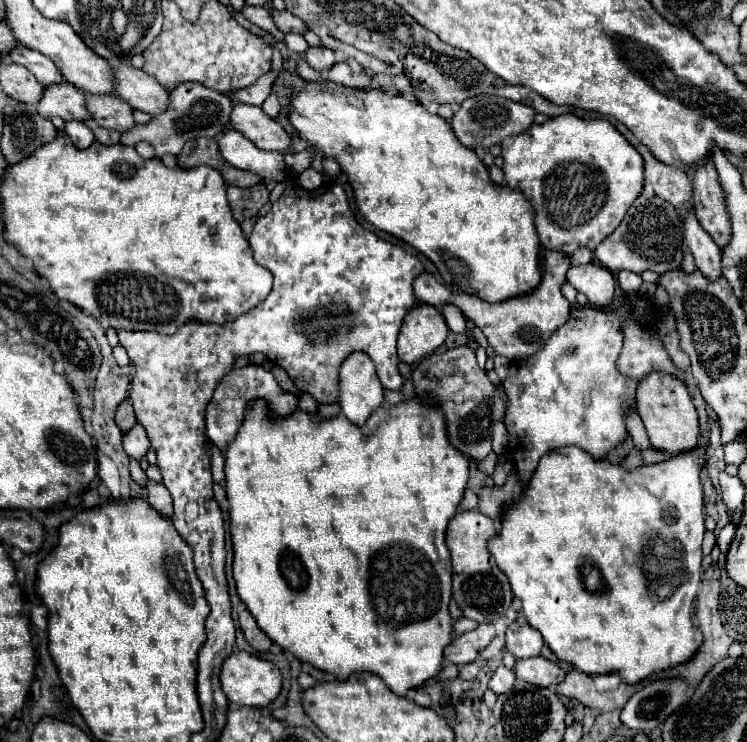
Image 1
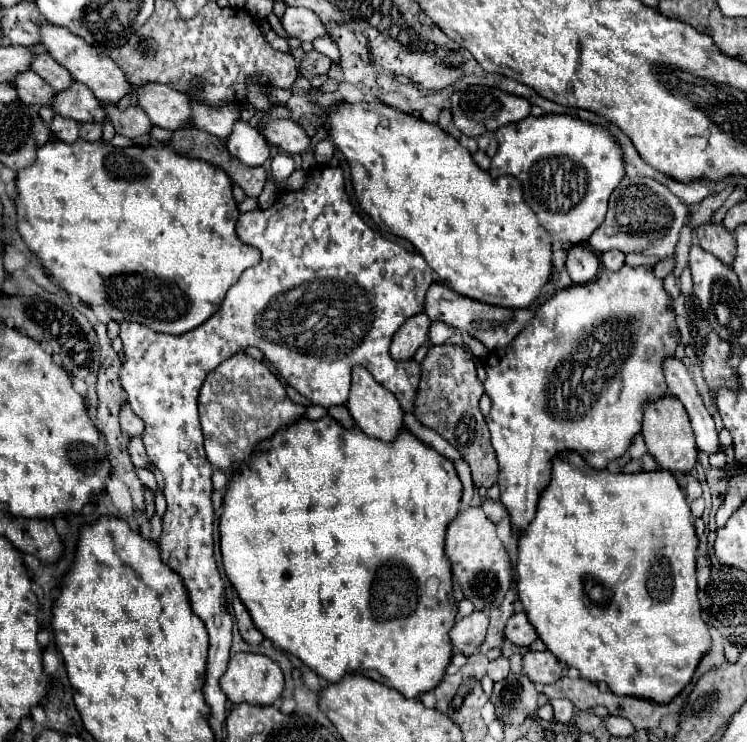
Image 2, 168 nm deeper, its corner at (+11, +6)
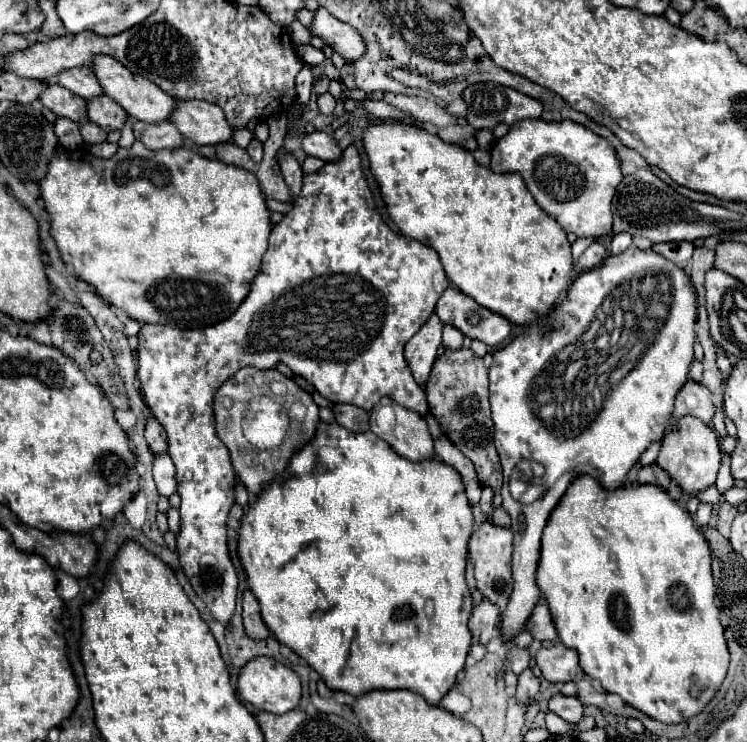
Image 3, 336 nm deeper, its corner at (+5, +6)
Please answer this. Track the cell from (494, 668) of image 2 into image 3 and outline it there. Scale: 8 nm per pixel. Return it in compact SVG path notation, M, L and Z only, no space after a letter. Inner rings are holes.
M513 647L511 653L509 653L509 657L507 657L507 667L509 667L513 673L519 675L523 669L529 667L529 661L531 661L531 653L529 653L527 647L525 647L525 649Z

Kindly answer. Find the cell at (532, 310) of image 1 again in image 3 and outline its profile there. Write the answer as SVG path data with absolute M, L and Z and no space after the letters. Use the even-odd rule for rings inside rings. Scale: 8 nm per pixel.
M455 287L443 293L435 313L443 323L457 327L469 339L483 341L489 347L501 345L511 333L511 323L505 317L481 307Z

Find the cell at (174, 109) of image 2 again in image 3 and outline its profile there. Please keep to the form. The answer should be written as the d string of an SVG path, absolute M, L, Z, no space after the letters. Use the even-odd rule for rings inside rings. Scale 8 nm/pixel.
M177 101L177 109L173 111L171 121L181 129L185 139L191 139L199 145L219 145L219 143L229 143L233 141L233 127L225 119L225 113L221 107L215 103L207 101Z

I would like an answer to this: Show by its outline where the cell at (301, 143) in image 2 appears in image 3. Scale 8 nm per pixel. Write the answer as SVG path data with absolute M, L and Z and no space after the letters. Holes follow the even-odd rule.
M315 131L315 133L305 135L303 137L303 151L307 155L323 159L325 163L339 161L341 155L343 155L343 151L337 145L337 141L333 137L329 137L327 133L323 133L323 131Z

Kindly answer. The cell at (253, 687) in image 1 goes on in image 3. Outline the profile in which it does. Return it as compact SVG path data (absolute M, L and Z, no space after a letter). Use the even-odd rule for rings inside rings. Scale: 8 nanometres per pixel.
M257 657L255 661L249 661L243 667L243 673L239 673L237 679L237 693L241 701L251 703L259 711L269 711L275 715L289 713L299 707L301 701L301 681L295 671L285 667L283 663L271 659L271 657Z

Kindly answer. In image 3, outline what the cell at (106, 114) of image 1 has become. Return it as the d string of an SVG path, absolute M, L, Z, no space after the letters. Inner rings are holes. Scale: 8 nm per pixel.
M165 121L161 125L151 125L151 123L135 123L133 125L137 141L141 141L147 149L151 151L161 151L161 149L179 149L183 147L183 135L179 129L171 123Z

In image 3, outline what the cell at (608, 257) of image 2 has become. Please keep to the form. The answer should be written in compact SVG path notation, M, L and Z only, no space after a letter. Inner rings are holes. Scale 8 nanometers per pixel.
M617 233L617 235L613 235L613 239L611 239L611 253L613 255L617 255L617 253L623 253L629 245L631 245L631 233Z

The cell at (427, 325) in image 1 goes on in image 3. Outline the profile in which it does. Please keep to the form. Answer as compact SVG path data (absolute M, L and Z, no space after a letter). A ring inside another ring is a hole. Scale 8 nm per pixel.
M437 315L429 317L429 321L419 329L415 337L411 337L405 345L405 361L415 377L415 381L425 389L431 367L437 359L437 347L441 345L441 329L443 323Z

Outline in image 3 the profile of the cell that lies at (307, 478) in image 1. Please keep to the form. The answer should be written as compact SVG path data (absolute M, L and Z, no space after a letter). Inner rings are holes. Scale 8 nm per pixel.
M319 423L313 441L305 443L292 455L282 479L271 481L271 485L261 491L257 501L243 515L239 529L239 559L247 571L249 589L261 605L261 617L263 621L267 621L269 631L281 645L287 645L299 657L303 657L321 675L331 691L343 691L359 697L375 689L409 689L423 695L431 705L439 705L439 701L455 685L459 671L465 667L465 659L471 647L471 631L467 627L467 621L473 609L473 597L465 581L467 545L471 533L473 513L465 495L461 475L455 469L439 459L413 463L397 455L371 431L353 433L337 423Z

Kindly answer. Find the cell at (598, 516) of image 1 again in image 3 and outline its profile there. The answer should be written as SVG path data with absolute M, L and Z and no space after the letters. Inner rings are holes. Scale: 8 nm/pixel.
M577 477L573 485L567 489L565 497L561 499L559 507L555 507L541 541L541 561L537 567L537 585L543 593L543 597L549 603L559 639L563 645L577 649L579 653L579 665L581 669L597 679L607 693L619 695L625 703L639 709L641 713L663 721L667 725L677 725L689 717L695 717L705 709L705 705L715 697L717 689L721 687L727 667L729 667L729 651L725 641L725 629L719 619L719 609L715 605L715 581L711 575L711 551L707 545L707 539L693 523L691 515L679 507L675 501L671 501L669 493L659 489L657 485L639 485L639 487L621 487L615 491L605 491L593 477Z

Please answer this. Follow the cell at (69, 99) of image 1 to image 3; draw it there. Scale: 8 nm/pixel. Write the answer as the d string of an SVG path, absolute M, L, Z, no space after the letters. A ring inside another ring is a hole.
M107 95L95 97L87 103L87 119L101 125L105 131L121 131L127 117L127 111Z

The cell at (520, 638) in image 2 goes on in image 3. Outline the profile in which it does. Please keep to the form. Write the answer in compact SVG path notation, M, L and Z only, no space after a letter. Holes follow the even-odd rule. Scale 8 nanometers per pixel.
M545 599L539 601L539 605L535 607L535 613L531 615L531 621L527 623L527 631L539 639L539 641L553 641L557 643L559 637L557 637L557 631L555 631L555 625L553 625L553 617L551 617L551 611L549 611L549 605Z

